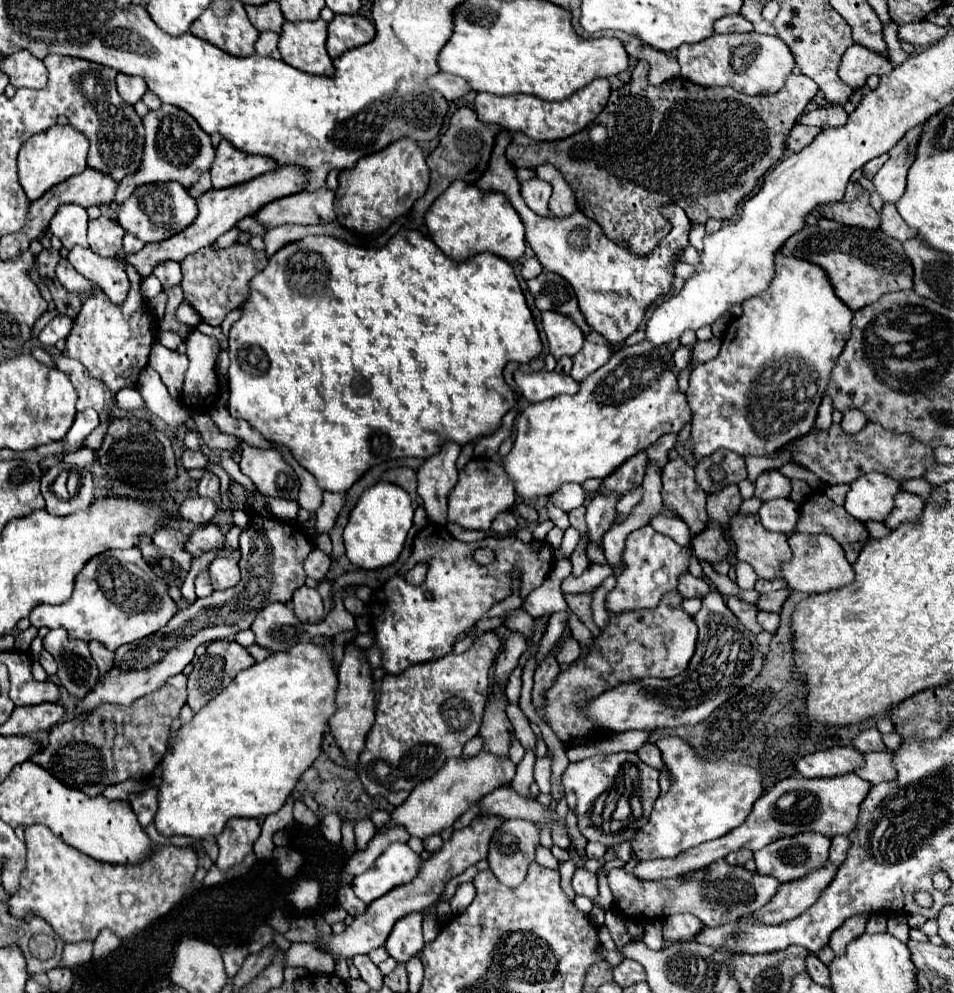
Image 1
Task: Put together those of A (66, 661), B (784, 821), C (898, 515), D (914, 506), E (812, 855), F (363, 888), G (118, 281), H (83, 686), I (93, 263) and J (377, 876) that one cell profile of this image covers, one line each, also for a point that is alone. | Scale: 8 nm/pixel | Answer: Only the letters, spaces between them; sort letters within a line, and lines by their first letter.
A H
B
C D
E
F J
G I

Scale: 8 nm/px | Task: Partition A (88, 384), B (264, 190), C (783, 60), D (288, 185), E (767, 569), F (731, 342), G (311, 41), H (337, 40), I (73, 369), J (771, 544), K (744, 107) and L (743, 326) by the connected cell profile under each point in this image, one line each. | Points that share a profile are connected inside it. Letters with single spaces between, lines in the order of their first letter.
A I
B D
C
E J
F L
G
H
K

